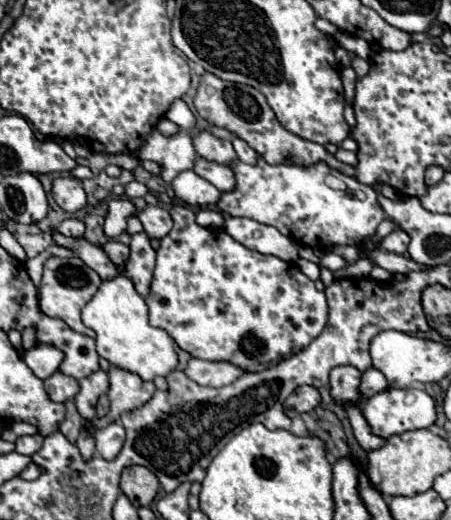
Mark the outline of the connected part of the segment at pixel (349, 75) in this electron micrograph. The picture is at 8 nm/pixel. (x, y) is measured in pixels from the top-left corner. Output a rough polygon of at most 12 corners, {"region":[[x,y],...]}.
{"region":[[351,65],[342,69],[344,98],[354,99],[356,73]]}

